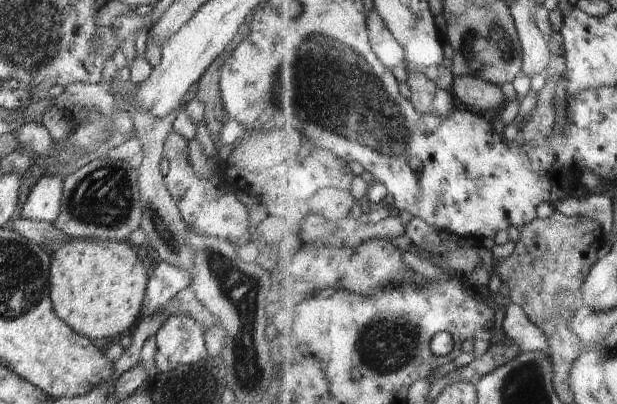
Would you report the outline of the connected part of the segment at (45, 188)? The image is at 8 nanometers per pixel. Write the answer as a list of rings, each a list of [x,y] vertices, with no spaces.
[[[42,176],[30,189],[26,189],[20,206],[21,217],[28,220],[50,222],[58,217],[63,194],[63,181],[59,176]]]

